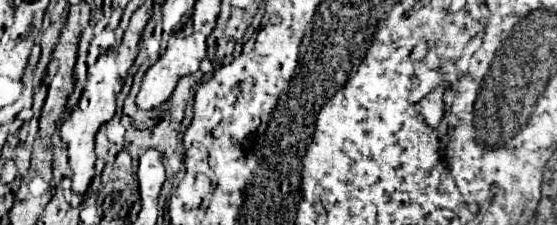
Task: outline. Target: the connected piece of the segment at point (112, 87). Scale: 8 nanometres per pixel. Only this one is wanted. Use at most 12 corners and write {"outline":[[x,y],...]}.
{"outline":[[146,23],[100,55],[70,119],[60,127],[72,193],[94,179],[96,131],[138,55]]}

